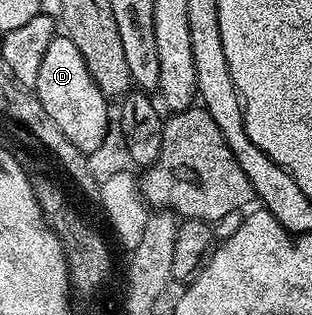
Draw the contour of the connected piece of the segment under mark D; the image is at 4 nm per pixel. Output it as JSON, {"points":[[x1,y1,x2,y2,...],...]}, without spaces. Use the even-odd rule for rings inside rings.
{"points":[[57,35,52,39,38,69,38,80,32,88,36,99,42,103,44,110,55,121,70,143,91,155,102,147,108,131,110,111,109,100,104,96,98,85,90,77,86,63,82,61,82,53,65,35]]}

